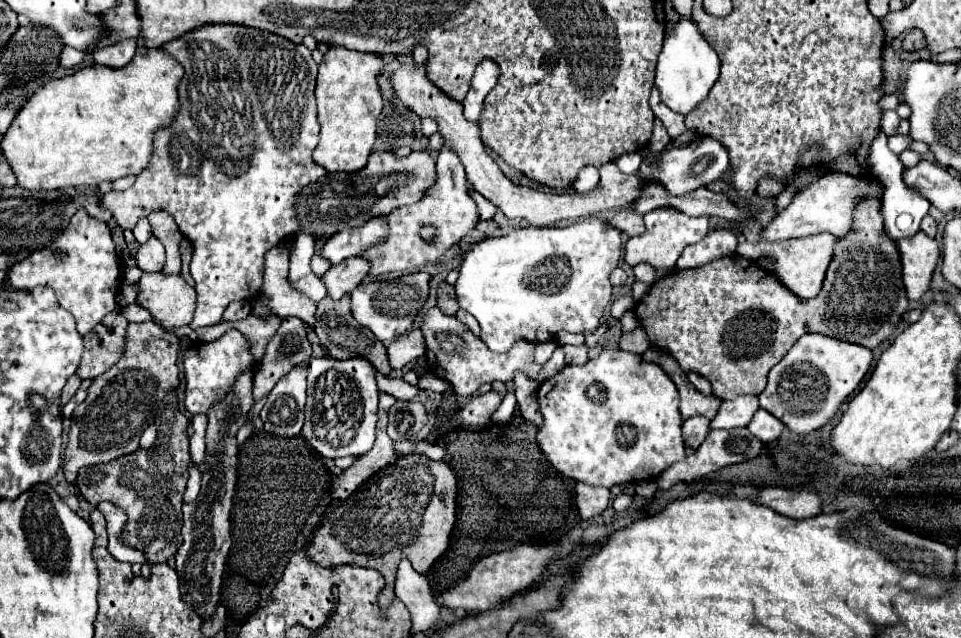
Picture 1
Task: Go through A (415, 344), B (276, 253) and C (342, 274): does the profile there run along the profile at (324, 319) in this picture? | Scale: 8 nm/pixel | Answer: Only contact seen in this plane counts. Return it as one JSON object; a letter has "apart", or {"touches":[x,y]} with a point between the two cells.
{"A":{"touches":[388,357]},"B":{"touches":[314,314]},"C":{"touches":[339,298]}}

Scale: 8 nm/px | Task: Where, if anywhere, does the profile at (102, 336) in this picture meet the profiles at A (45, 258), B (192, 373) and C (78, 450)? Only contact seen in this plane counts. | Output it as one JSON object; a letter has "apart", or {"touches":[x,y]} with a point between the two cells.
{"A":{"touches":[100,321]},"B":"apart","C":{"touches":[121,356]}}

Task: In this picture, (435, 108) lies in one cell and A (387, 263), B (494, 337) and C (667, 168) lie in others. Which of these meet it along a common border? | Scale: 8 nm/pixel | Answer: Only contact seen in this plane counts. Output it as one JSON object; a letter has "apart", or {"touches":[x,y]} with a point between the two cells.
{"A":{"touches":[461,163]},"B":{"touches":[582,218]},"C":{"touches":[639,177]}}

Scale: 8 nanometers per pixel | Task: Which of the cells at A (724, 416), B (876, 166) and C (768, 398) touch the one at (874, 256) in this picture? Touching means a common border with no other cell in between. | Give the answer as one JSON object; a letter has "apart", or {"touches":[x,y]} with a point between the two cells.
{"A":{"touches":[740,395]},"B":{"touches":[883,222]},"C":{"touches":[798,339]}}

